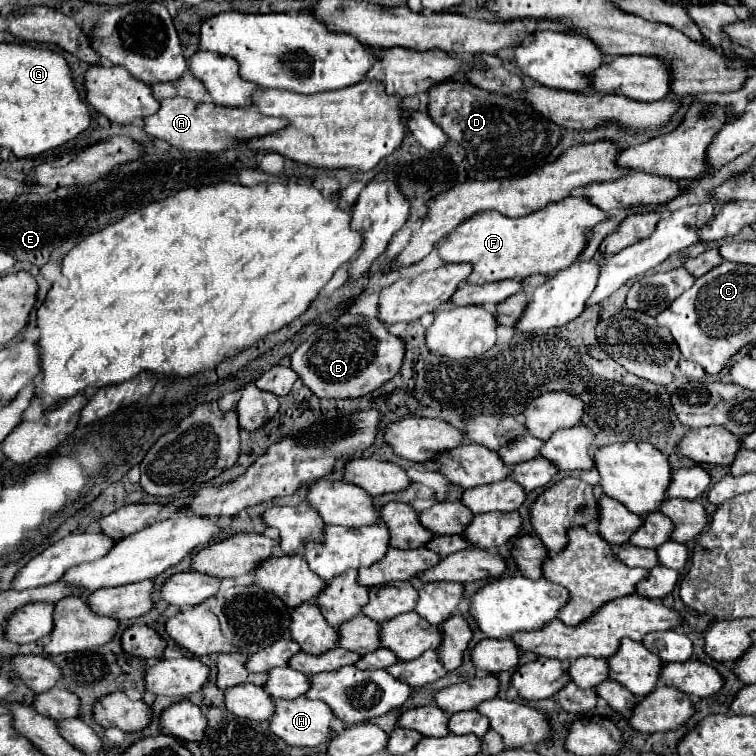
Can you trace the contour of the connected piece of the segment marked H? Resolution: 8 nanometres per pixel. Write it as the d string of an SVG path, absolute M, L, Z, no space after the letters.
M305 697L293 701L275 701L275 713L273 719L269 719L269 731L293 747L315 747L329 739L331 719L333 713L323 701L309 701Z

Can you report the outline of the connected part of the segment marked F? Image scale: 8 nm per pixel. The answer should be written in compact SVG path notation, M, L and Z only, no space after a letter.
M569 195L517 219L497 211L485 211L473 215L451 231L437 251L447 263L473 263L473 273L467 281L475 285L501 279L525 279L535 273L551 275L579 259L581 251L587 247L589 231L595 223L605 221L605 217L607 213L601 213L601 209L589 203L583 195Z

